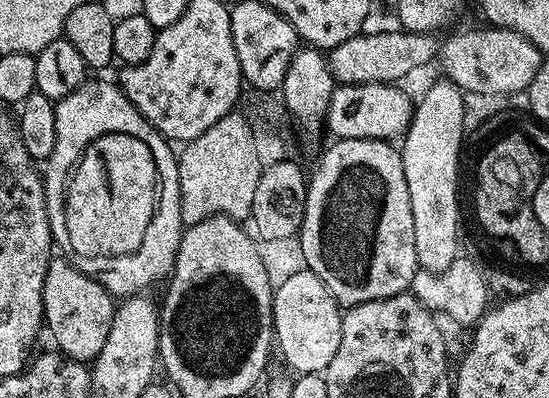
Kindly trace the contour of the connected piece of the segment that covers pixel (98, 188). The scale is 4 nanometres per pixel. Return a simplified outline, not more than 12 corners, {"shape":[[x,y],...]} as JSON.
{"shape":[[118,84],[55,102],[52,242],[116,299],[166,282],[179,158]]}

